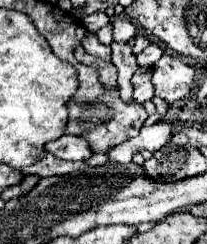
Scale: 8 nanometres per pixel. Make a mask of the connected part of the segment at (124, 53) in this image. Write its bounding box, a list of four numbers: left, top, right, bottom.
[111,43,139,101]

